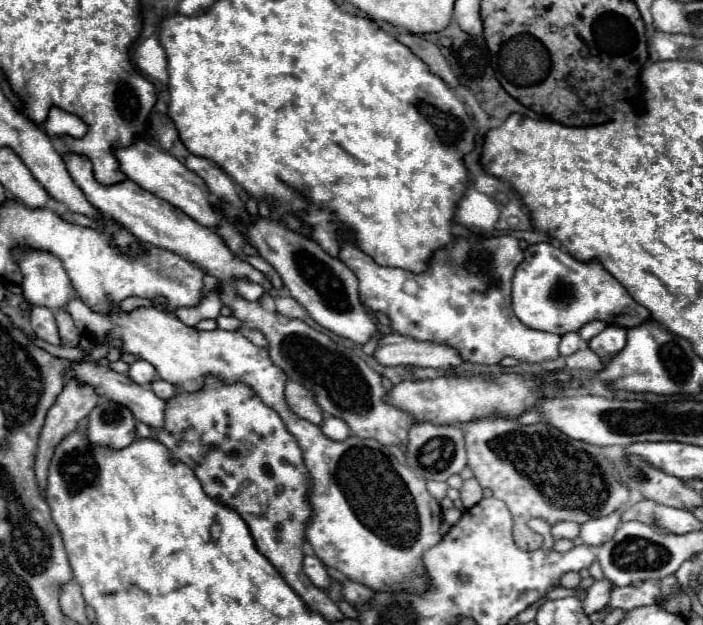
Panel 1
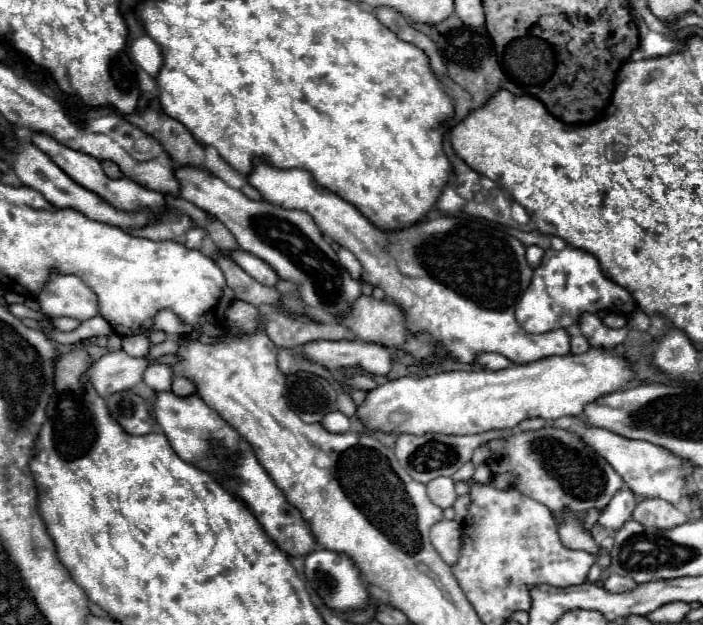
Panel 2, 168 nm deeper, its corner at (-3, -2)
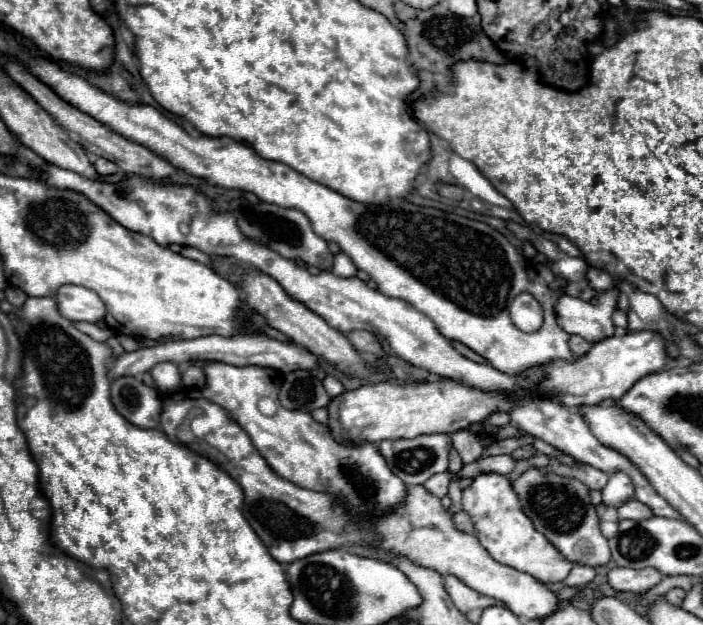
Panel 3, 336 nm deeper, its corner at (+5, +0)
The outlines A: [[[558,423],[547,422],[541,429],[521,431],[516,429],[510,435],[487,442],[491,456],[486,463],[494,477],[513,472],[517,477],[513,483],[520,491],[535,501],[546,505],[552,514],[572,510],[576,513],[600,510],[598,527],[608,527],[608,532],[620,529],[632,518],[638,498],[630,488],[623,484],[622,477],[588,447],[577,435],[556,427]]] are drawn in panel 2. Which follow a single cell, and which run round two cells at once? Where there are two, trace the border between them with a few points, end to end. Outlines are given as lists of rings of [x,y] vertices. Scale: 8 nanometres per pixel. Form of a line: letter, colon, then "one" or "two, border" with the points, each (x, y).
A: two, border (624, 485), (603, 507), (602, 511)

